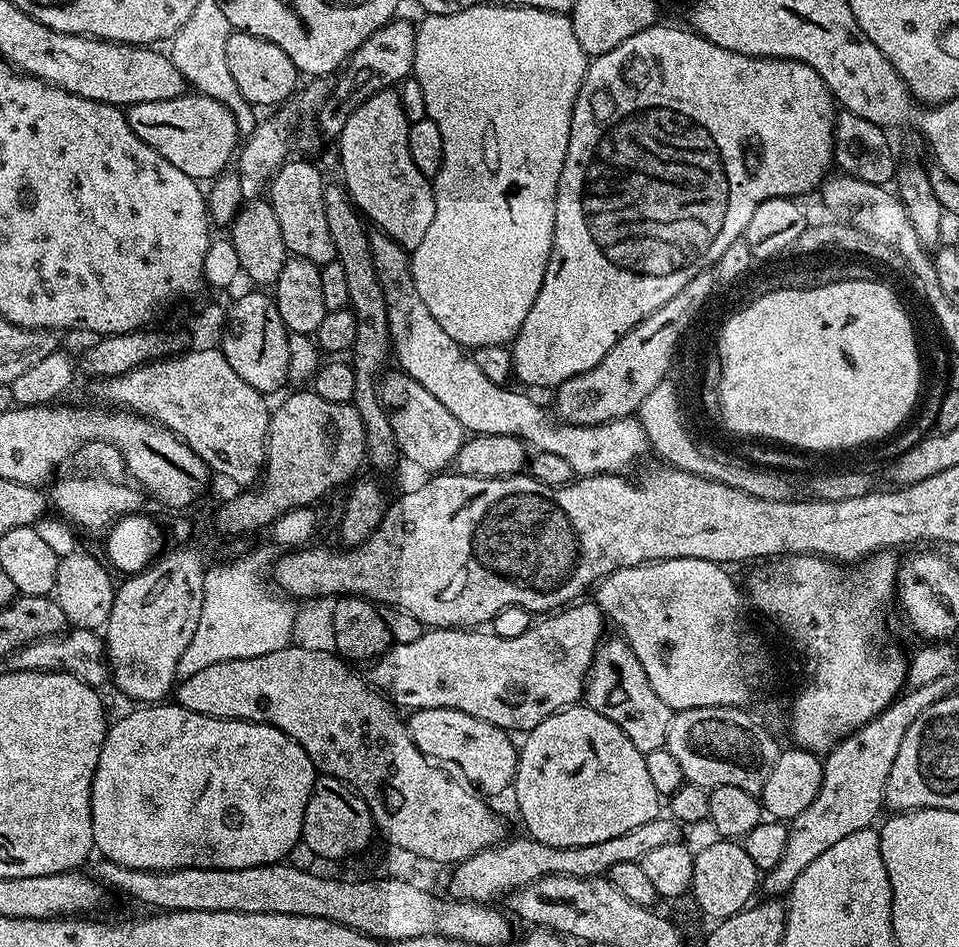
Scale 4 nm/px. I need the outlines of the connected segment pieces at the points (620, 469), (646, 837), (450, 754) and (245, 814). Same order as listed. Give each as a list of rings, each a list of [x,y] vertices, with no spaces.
[[[379,230],[369,235],[368,241],[374,270],[378,274],[378,286],[382,286],[382,298],[386,298],[386,322],[392,339],[390,348],[394,360],[400,363],[397,364],[399,371],[426,386],[426,390],[430,390],[430,394],[434,394],[434,398],[438,398],[438,402],[458,418],[465,433],[516,436],[525,445],[533,444],[533,449],[566,458],[577,477],[618,476],[627,473],[627,468],[634,467],[639,456],[649,454],[646,430],[636,416],[594,426],[566,424],[555,415],[552,417],[526,393],[511,392],[511,387],[490,382],[490,378],[478,370],[471,355],[454,342],[442,326],[438,326],[434,314],[430,314],[430,306],[422,302],[418,286],[414,286],[409,249]]]
[[[661,814],[650,822],[642,822],[642,826],[634,830],[626,830],[626,834],[618,834],[618,838],[606,838],[606,842],[590,842],[590,846],[546,846],[542,842],[531,838],[524,840],[505,839],[492,848],[482,850],[470,858],[460,861],[451,869],[452,876],[448,884],[447,892],[453,900],[473,900],[475,904],[487,904],[496,902],[499,896],[507,897],[516,891],[517,888],[525,888],[532,881],[543,876],[604,876],[618,862],[639,862],[650,850],[657,846],[670,846],[681,843],[680,828],[672,820],[667,820],[667,815]]]
[[[418,708],[409,716],[412,717],[407,717],[406,723],[410,738],[414,738],[414,746],[418,746],[418,750],[422,750],[429,760],[447,766],[453,773],[461,772],[456,774],[477,793],[504,792],[513,787],[518,744],[511,740],[513,737],[505,729],[474,718],[462,710],[449,708]]]
[[[157,702],[147,706],[136,706],[133,712],[128,712],[120,721],[113,723],[107,734],[104,736],[104,745],[102,746],[102,754],[98,758],[98,766],[96,773],[92,779],[92,825],[94,826],[94,848],[99,855],[106,860],[118,862],[118,866],[126,866],[134,870],[146,870],[147,872],[173,872],[176,868],[253,868],[254,866],[263,866],[264,864],[278,864],[292,852],[295,844],[299,845],[302,840],[304,830],[304,811],[306,810],[306,802],[310,798],[313,786],[316,785],[318,773],[316,767],[310,762],[310,758],[306,754],[306,750],[302,750],[302,746],[298,746],[298,742],[294,742],[286,734],[282,734],[282,730],[278,730],[273,724],[254,724],[250,720],[219,720],[213,716],[203,716],[194,710],[186,710],[175,702]]]

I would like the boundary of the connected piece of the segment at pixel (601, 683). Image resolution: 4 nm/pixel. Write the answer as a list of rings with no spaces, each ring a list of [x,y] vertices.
[[[623,638],[615,639],[605,639],[592,661],[586,685],[586,704],[610,718],[610,722],[617,724],[640,752],[647,754],[667,745],[674,709],[654,694],[654,686],[650,686],[650,678],[646,678],[646,670],[642,670],[642,662],[638,662],[632,645]]]

